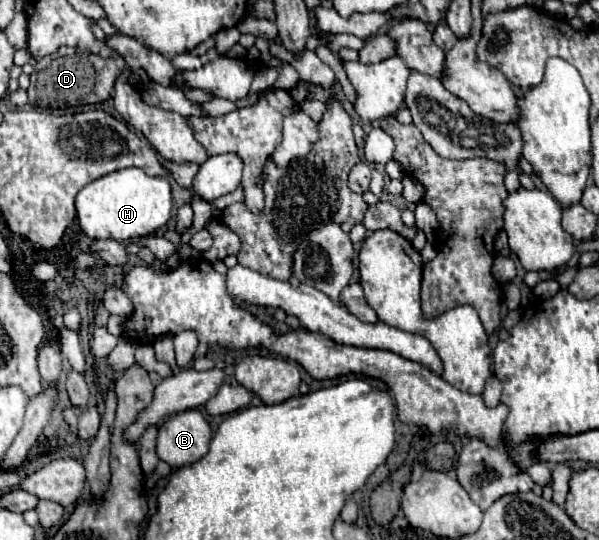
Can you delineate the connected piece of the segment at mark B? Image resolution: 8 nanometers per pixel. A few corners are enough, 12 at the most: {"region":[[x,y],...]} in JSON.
{"region":[[198,408],[158,428],[158,458],[172,468],[206,456],[212,428]]}

